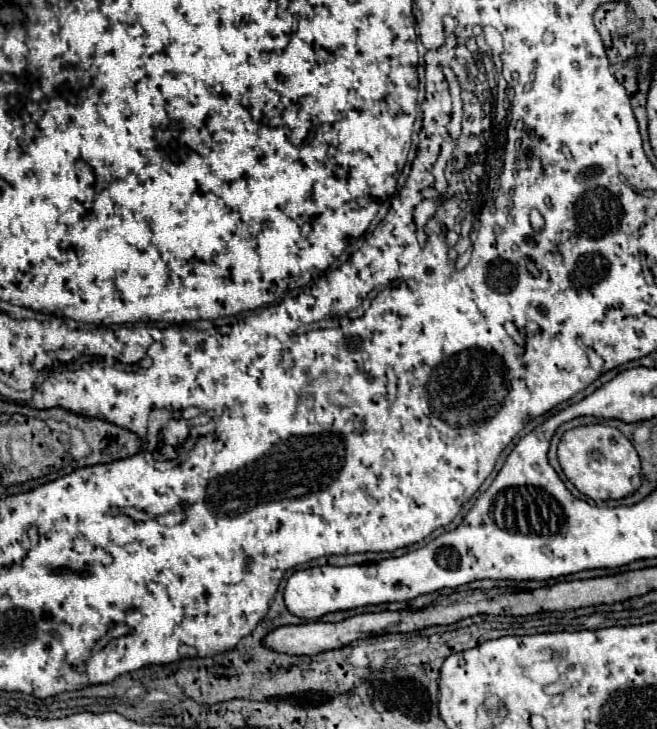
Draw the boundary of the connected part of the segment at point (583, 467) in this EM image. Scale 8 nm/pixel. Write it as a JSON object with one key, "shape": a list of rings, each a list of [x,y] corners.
{"shape":[[[587,424],[587,426],[577,426],[573,430],[567,430],[561,436],[557,458],[567,480],[573,482],[573,486],[581,494],[593,500],[623,498],[627,494],[633,494],[641,484],[639,456],[633,444],[613,426]]]}

